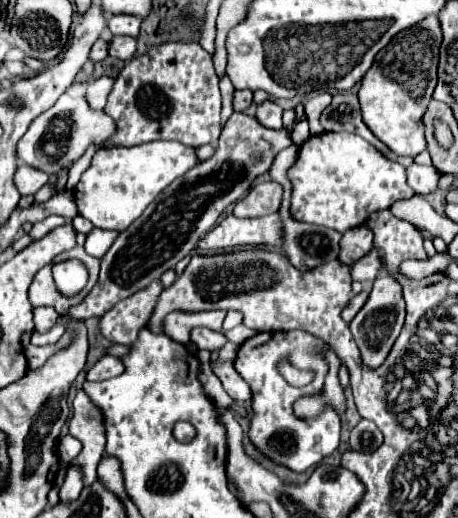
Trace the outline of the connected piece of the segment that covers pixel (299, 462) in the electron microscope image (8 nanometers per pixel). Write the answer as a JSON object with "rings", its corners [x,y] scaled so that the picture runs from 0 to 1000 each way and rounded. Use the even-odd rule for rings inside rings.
{"rings":[[[642,635],[629,643],[559,643],[550,654],[533,658],[520,674],[511,708],[533,728],[550,751],[550,813],[546,813],[546,847],[550,855],[590,886],[611,898],[633,902],[646,913],[668,909],[681,898],[694,898],[712,878],[721,878],[742,855],[742,805],[725,782],[712,782],[707,793],[681,809],[655,809],[642,801],[642,778],[655,766],[699,763],[703,739],[712,728],[712,697],[699,689],[699,674],[716,674],[707,658],[681,651],[668,639]],[[616,647],[655,647],[646,654],[651,708],[659,716],[686,716],[686,732],[668,747],[638,747],[611,724],[607,701],[616,697]]]}

